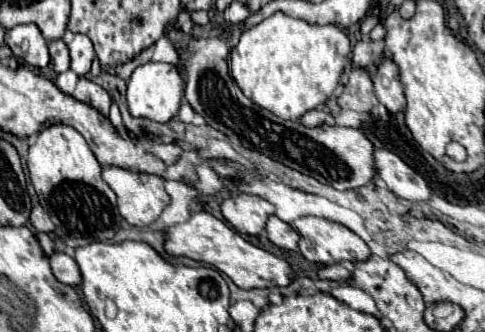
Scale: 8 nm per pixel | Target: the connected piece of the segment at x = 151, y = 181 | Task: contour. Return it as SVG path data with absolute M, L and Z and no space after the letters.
M102 167L102 179L116 193L118 211L120 211L122 219L128 225L134 225L134 227L152 225L160 217L164 207L170 203L170 195L166 193L164 183L162 183L162 179L158 175L140 173L140 171L128 171L128 169L122 169L122 167Z

